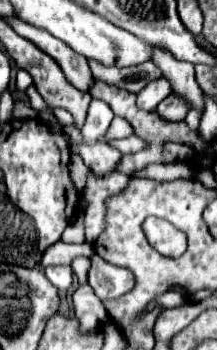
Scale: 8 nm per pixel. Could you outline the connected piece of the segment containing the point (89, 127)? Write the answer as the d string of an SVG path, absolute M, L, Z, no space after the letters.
M93 100L89 106L89 112L87 112L87 120L83 124L83 136L85 136L87 144L99 142L105 136L111 120L113 120L111 108L105 102Z

